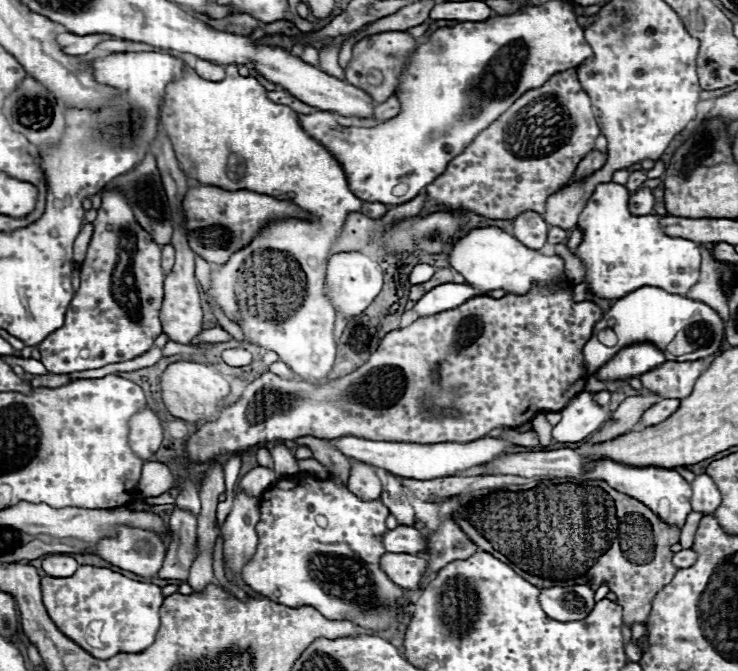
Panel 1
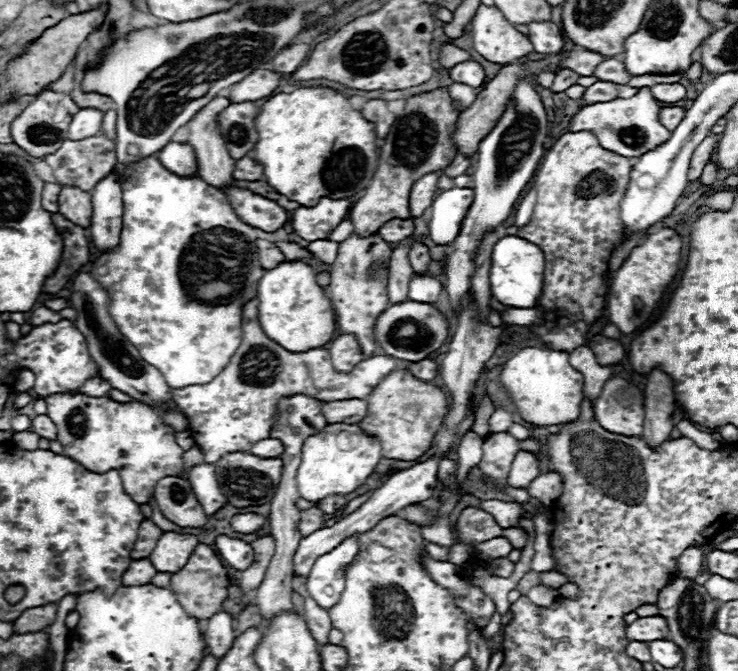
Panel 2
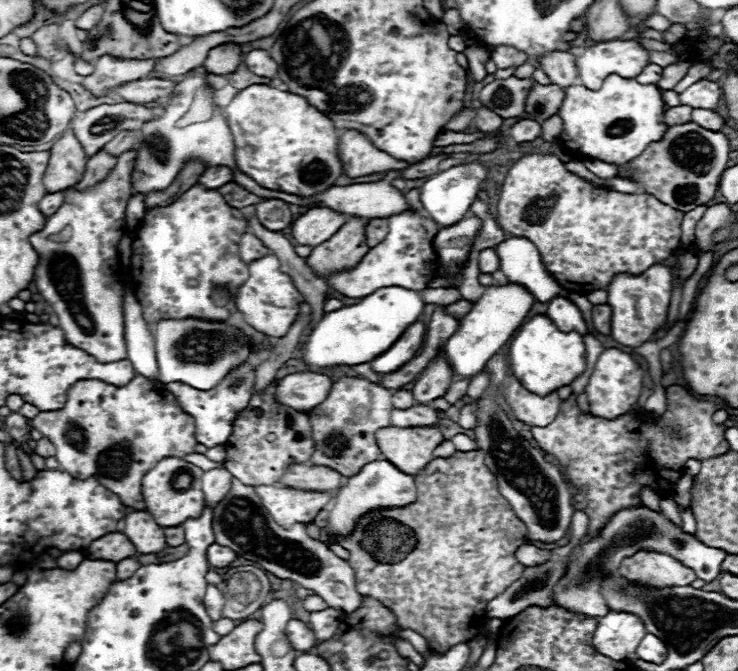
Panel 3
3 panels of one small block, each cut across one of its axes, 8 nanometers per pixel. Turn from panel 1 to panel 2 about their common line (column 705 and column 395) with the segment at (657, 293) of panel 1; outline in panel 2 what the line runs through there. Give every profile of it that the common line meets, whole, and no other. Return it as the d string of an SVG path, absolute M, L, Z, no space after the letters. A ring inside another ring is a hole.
M408 300L408 302L392 304L378 316L378 320L374 324L374 340L382 348L382 352L386 356L394 356L394 358L408 360L408 362L420 362L424 358L428 358L428 354L438 350L446 338L448 338L446 318L432 304L422 304L422 302L410 302ZM398 326L400 326L400 330L404 328L402 332L408 332L406 342L402 342L402 344L394 344L390 340L392 328L398 328Z

